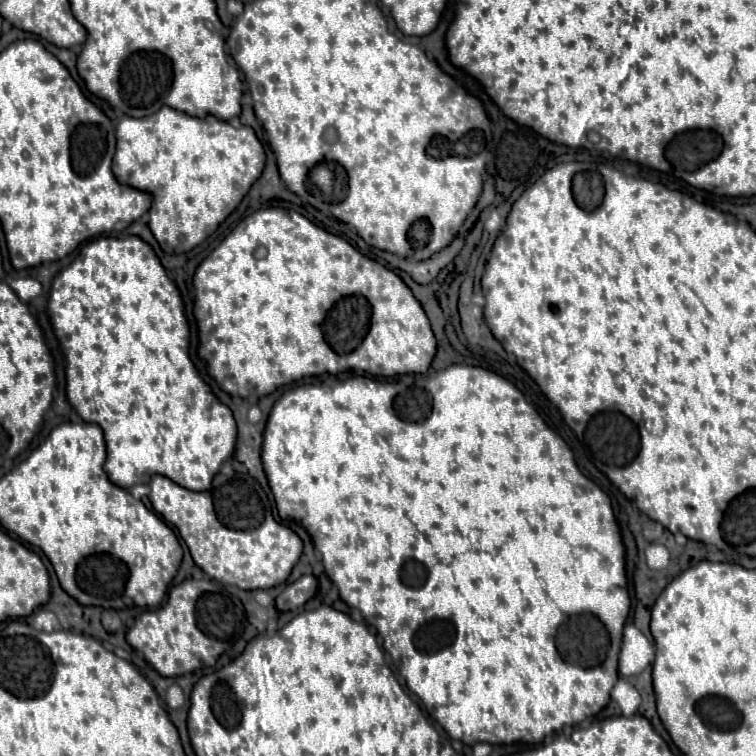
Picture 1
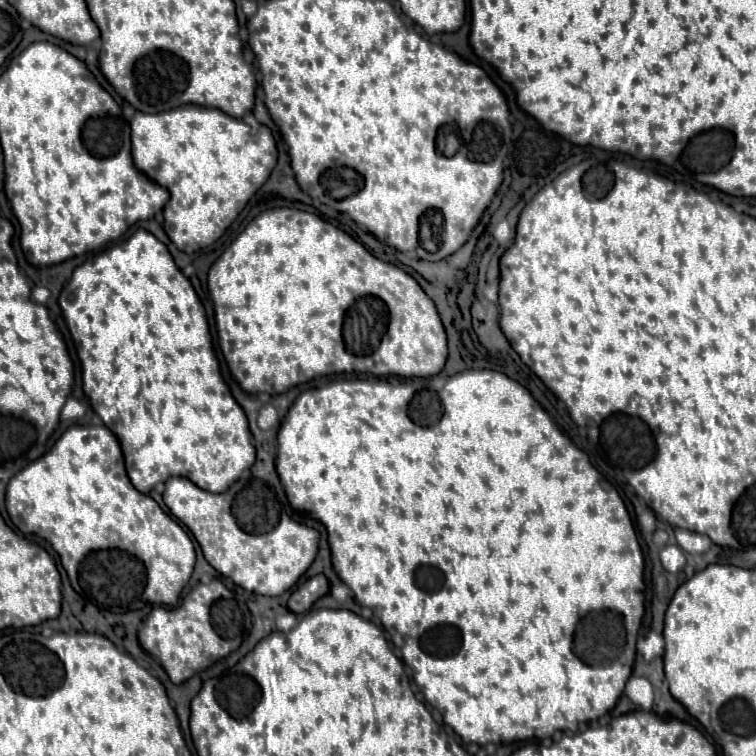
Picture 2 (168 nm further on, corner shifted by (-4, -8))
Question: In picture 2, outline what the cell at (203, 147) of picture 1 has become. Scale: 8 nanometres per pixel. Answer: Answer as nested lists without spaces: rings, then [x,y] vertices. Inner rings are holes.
[[[181,105],[163,113],[135,113],[131,119],[131,151],[137,169],[169,189],[171,199],[163,211],[165,233],[183,253],[195,253],[217,241],[277,165],[277,143],[269,127],[261,125],[259,133],[253,135],[245,121],[229,117],[221,109],[199,105]]]

